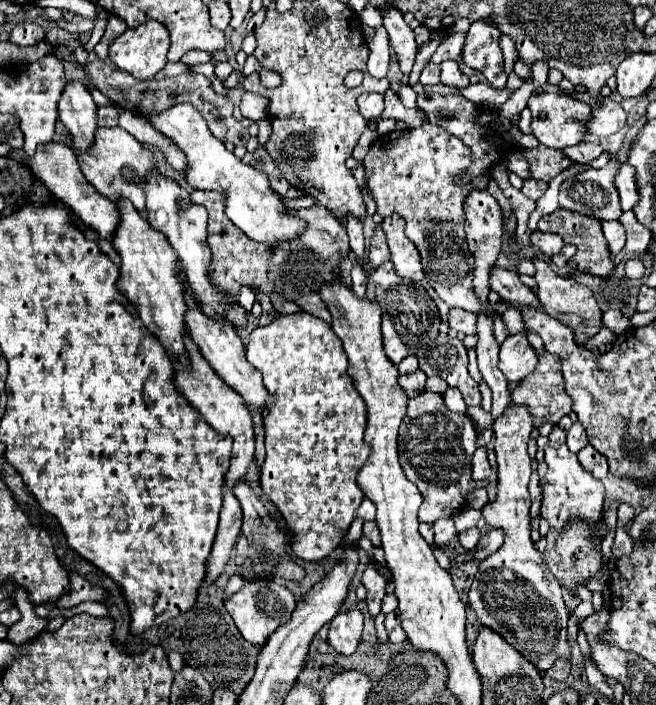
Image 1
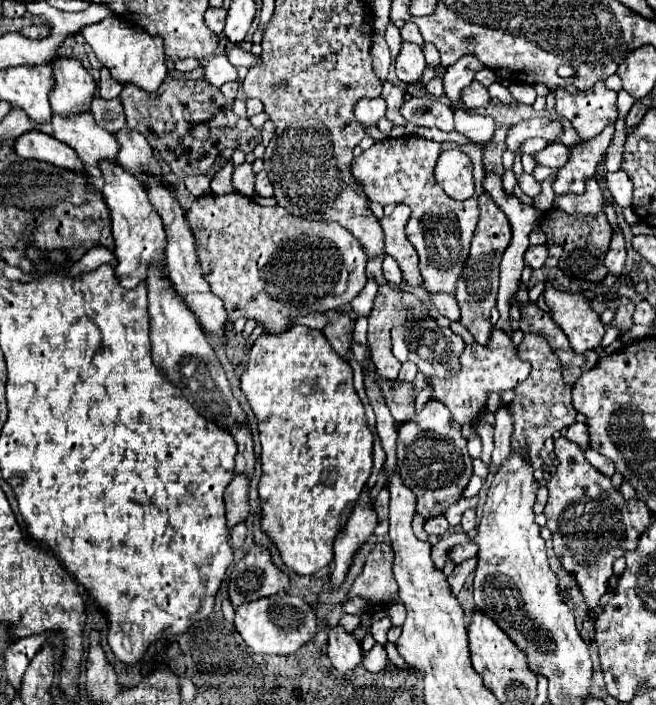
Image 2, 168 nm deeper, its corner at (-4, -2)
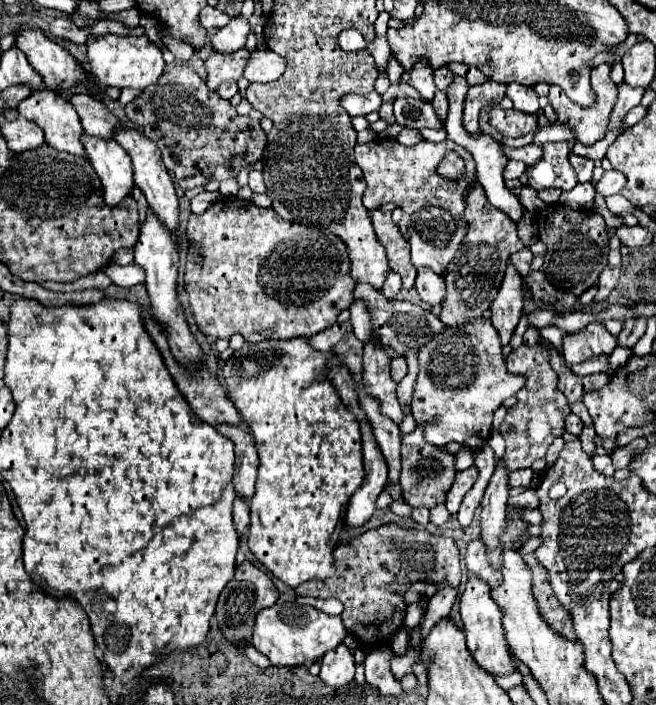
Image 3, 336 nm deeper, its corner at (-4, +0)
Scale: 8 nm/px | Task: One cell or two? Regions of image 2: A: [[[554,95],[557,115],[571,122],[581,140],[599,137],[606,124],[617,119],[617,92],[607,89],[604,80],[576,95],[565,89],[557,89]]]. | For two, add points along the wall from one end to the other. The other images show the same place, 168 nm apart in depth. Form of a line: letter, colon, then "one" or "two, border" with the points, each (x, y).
A: one

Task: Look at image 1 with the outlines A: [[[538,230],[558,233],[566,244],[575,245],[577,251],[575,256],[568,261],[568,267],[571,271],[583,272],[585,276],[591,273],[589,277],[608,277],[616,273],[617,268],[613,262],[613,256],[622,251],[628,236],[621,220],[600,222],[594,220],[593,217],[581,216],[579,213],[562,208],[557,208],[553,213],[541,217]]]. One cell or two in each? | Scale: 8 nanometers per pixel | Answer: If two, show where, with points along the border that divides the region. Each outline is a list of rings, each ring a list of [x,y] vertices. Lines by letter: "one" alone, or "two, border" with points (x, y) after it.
A: two, border (602, 222), (603, 236), (612, 256)

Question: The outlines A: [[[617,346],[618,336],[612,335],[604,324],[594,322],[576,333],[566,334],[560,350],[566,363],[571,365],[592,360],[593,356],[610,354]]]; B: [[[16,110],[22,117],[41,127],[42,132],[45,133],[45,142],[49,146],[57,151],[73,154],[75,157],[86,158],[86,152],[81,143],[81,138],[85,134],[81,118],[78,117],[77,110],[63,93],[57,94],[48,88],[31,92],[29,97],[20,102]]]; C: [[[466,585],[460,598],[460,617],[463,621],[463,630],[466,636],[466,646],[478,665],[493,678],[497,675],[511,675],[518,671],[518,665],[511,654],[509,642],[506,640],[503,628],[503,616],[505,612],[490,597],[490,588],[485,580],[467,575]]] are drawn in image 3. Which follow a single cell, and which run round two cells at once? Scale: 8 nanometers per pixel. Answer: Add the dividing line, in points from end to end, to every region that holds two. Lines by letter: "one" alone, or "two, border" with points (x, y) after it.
A: one
B: one
C: one

